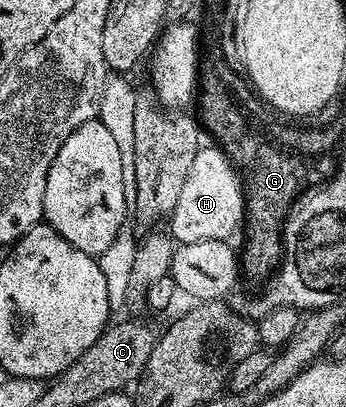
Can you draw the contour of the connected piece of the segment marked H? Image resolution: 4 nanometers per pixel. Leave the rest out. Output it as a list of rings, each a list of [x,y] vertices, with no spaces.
[[[218,146],[200,147],[197,158],[193,162],[193,170],[185,182],[185,190],[181,190],[179,204],[169,217],[170,235],[179,244],[192,244],[193,242],[205,242],[206,240],[230,241],[235,227],[242,225],[245,220],[245,185],[238,172],[235,171],[227,155]]]

